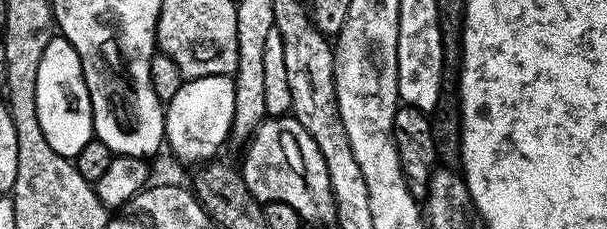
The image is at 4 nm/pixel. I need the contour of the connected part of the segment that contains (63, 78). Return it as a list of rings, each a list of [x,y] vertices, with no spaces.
[[[54,35],[47,47],[43,47],[43,59],[39,59],[36,83],[36,107],[39,127],[43,127],[47,143],[51,143],[51,147],[59,151],[59,155],[75,159],[79,151],[83,151],[83,147],[94,140],[91,95],[83,79],[79,51],[75,51],[75,47],[71,47],[69,40],[63,36]]]

